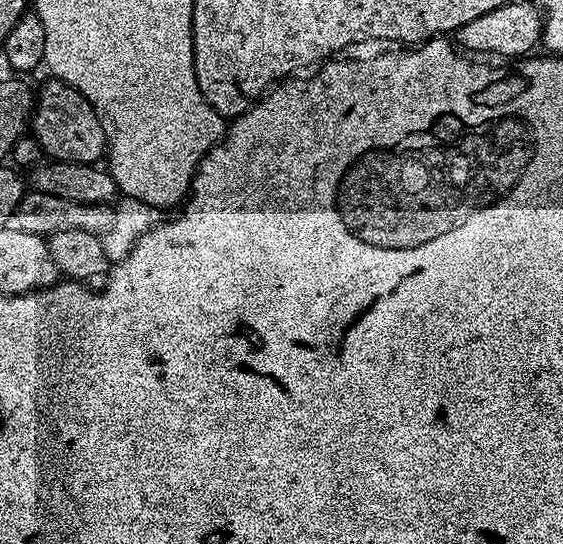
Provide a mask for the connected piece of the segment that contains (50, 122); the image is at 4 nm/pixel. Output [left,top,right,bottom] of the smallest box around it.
[31,78,107,163]

